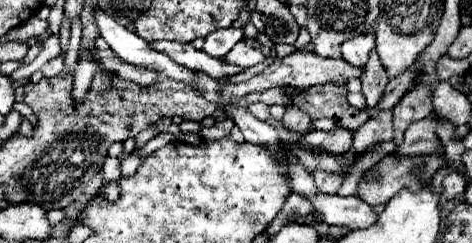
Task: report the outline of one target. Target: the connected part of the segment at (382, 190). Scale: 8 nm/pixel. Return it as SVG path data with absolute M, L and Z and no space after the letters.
M387 155L375 167L371 167L365 173L365 177L359 181L357 197L361 197L361 201L369 203L371 207L385 205L401 187L411 187L411 189L421 187L421 183L409 173L413 165L425 165L425 179L431 179L443 163L445 161L441 155L403 157L403 159Z

